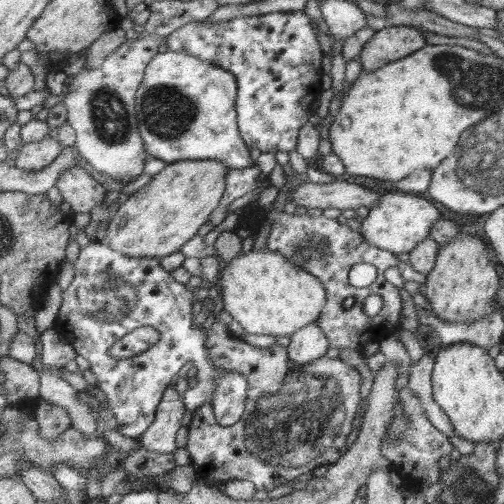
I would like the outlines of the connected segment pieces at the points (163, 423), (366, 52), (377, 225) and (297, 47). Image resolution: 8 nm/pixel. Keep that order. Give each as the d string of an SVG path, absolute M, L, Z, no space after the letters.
M170 385L156 412L156 420L139 439L142 447L153 452L169 454L177 450L177 430L183 428L188 413L182 395Z
M385 26L376 30L363 44L358 54L361 70L375 70L415 52L424 44L421 32L412 26Z
M385 193L376 200L374 205L362 213L358 234L369 245L380 250L387 250L396 256L400 253L411 252L417 246L417 242L429 238L429 229L439 217L441 217L441 213L435 208L435 204L429 203L415 194Z
M300 10L270 12L257 16L240 16L217 22L191 21L168 36L168 50L186 52L229 70L237 81L237 127L245 146L257 149L261 154L293 152L297 146L299 128L308 121L311 104L326 85L320 60L322 51L315 39L315 31L309 25L309 17Z

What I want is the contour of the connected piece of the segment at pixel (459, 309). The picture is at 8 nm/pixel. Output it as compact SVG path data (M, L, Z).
M466 227L457 231L451 242L438 246L433 266L425 275L426 279L420 288L437 318L453 324L470 323L499 310L494 304L494 294L498 289L494 261L483 245L473 230Z

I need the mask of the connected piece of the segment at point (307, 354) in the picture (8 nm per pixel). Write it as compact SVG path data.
M309 323L289 335L286 355L291 362L307 364L317 357L325 355L327 339L316 323Z

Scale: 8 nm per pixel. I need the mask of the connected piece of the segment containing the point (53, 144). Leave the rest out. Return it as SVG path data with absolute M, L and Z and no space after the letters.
M54 133L39 142L26 143L19 146L19 154L15 159L16 166L27 172L38 172L52 165L61 155L62 145Z

